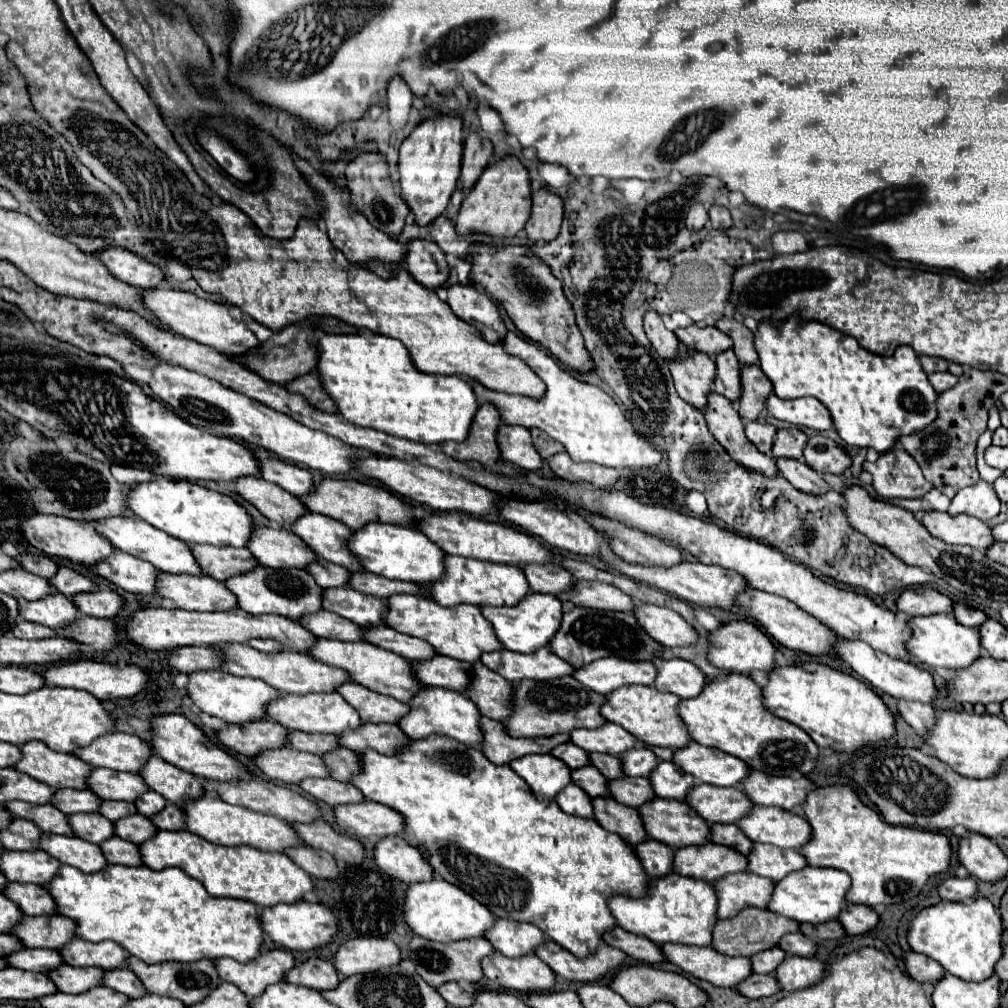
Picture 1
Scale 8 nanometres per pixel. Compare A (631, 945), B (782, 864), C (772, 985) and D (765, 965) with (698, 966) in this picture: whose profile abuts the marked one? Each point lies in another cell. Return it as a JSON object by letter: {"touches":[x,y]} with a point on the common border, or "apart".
{"A":{"touches":[663,953]},"B":"apart","C":{"touches":[743,980]},"D":{"touches":[751,965]}}

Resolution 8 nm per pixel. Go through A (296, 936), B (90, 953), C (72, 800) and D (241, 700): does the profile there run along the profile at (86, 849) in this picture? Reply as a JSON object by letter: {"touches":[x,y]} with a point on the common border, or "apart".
{"A":"apart","B":"apart","C":"apart","D":"apart"}

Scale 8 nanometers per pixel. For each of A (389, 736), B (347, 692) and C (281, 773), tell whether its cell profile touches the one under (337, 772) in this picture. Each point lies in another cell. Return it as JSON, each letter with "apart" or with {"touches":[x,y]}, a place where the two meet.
{"A":{"touches":[350,749]},"B":"apart","C":{"touches":[326,765]}}

